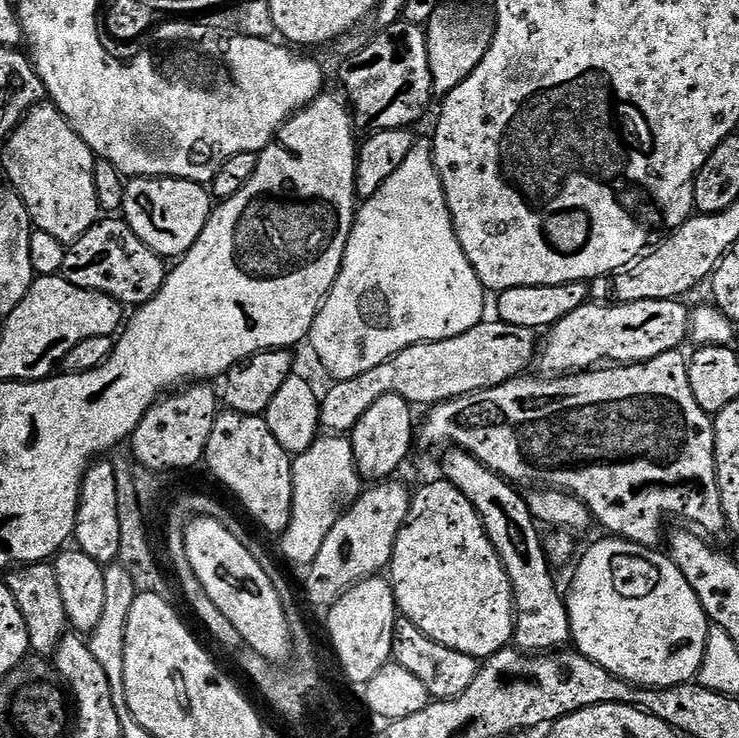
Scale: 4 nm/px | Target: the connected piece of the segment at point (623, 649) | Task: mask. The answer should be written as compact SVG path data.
M604 539L608 540L590 545L584 557L582 552L575 561L576 573L572 576L568 592L566 588L571 643L575 651L610 670L610 674L622 678L627 684L641 688L673 688L693 683L699 677L704 661L710 627L702 602L698 602L698 594L690 590L690 582L682 578L682 570L678 570L672 557L663 551L629 540Z

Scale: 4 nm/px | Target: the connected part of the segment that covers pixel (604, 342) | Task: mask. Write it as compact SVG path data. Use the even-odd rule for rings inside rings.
M647 300L646 302L589 302L574 310L574 314L566 314L547 329L545 338L538 348L539 375L544 378L567 376L569 373L586 372L595 369L601 362L613 365L641 364L650 358L658 358L658 354L675 352L681 347L683 340L690 336L690 308L680 300Z

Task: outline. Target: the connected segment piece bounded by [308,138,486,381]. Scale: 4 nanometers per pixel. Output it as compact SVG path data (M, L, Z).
M420 138L403 159L402 166L398 166L373 197L357 207L338 278L314 318L308 340L313 354L333 381L353 380L410 346L466 334L466 330L485 319L484 296L484 283L474 274L474 266L470 266L470 258L466 258L458 242L442 180L432 161L432 141Z

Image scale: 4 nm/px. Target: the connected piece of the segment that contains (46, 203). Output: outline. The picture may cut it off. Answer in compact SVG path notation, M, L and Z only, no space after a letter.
M41 102L31 108L3 141L4 172L11 191L26 202L33 225L46 234L54 234L67 246L73 244L90 226L101 219L98 198L94 190L94 166L97 157L82 142L67 118L51 102Z

